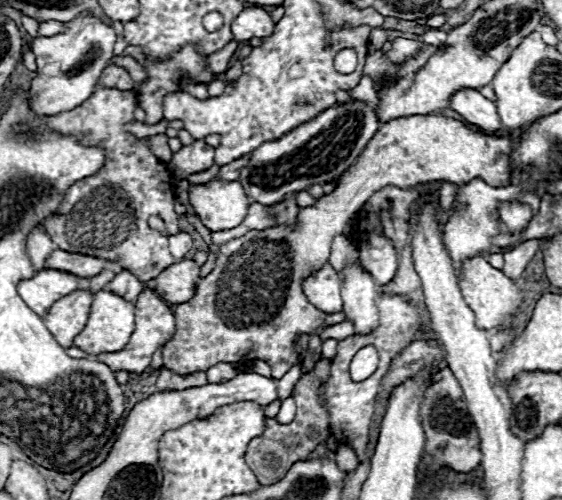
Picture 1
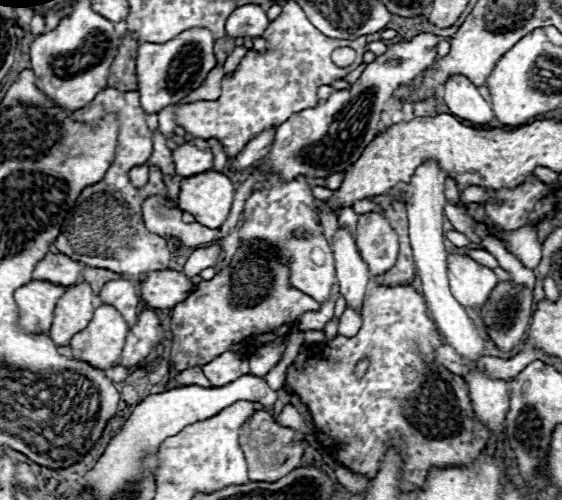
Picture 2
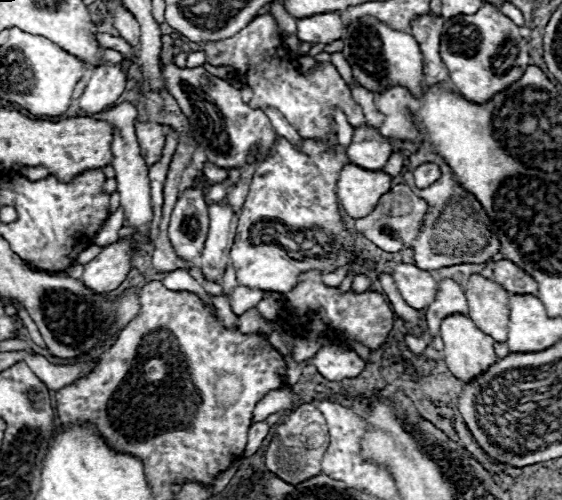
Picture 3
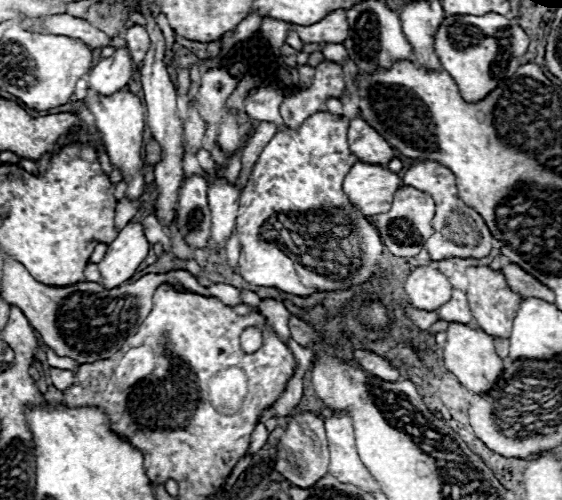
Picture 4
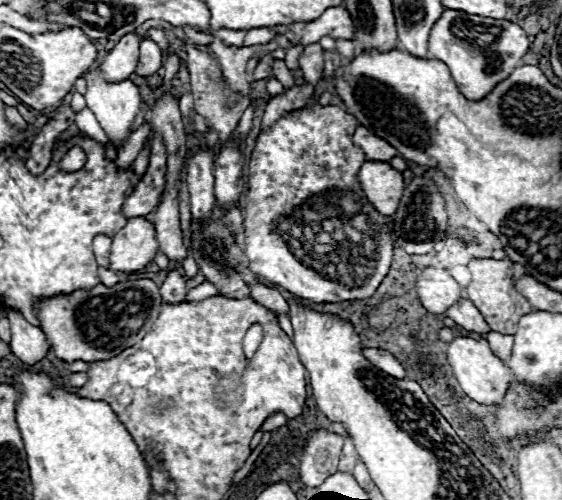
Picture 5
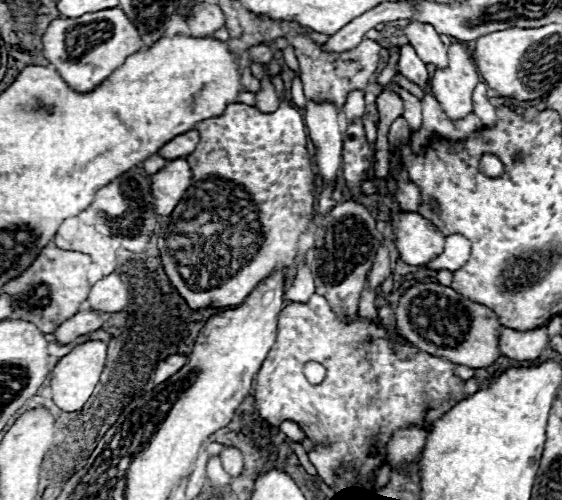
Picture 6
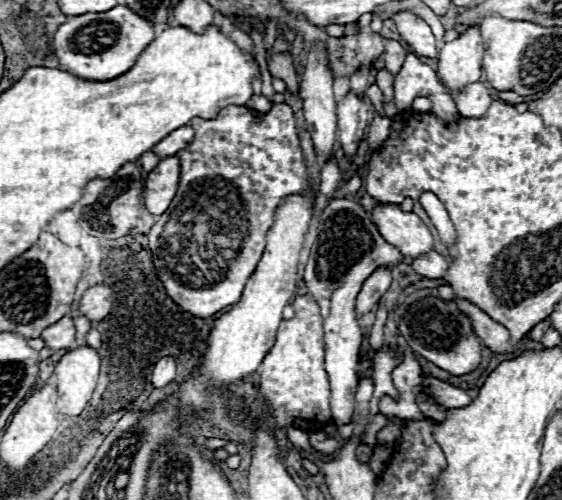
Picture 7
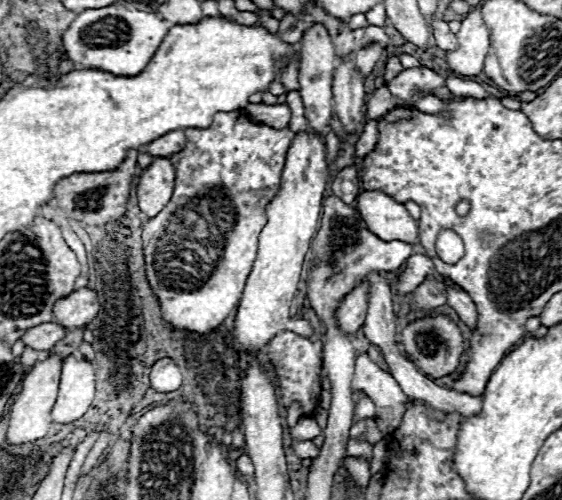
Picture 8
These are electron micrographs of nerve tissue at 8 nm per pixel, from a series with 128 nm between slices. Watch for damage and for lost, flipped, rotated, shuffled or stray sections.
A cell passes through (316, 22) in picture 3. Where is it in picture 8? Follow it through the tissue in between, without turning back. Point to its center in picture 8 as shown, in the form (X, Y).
(182, 9)

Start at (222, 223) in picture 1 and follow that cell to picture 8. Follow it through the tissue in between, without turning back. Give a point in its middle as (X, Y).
(156, 186)

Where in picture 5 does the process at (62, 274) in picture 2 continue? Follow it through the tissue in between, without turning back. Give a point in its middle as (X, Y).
(542, 299)

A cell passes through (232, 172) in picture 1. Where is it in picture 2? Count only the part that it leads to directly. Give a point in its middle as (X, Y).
(256, 150)

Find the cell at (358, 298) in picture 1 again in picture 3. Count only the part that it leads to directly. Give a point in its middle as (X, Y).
(222, 223)

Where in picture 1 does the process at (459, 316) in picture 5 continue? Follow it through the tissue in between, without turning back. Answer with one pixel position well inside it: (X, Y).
(127, 286)

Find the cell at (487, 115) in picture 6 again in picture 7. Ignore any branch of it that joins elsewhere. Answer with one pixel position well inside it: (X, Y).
(473, 101)

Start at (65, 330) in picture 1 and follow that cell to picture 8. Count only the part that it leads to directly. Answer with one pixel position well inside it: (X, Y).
(21, 280)

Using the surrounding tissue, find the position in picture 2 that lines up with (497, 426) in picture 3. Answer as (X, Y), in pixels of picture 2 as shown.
(64, 426)

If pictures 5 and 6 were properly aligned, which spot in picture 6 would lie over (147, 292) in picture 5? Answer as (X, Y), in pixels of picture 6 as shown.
(414, 292)

